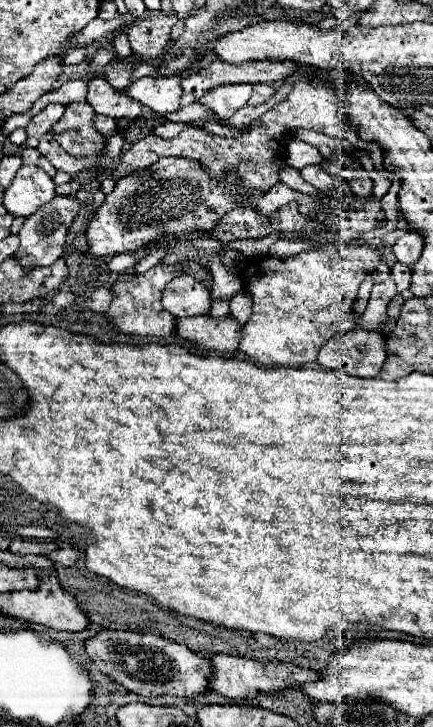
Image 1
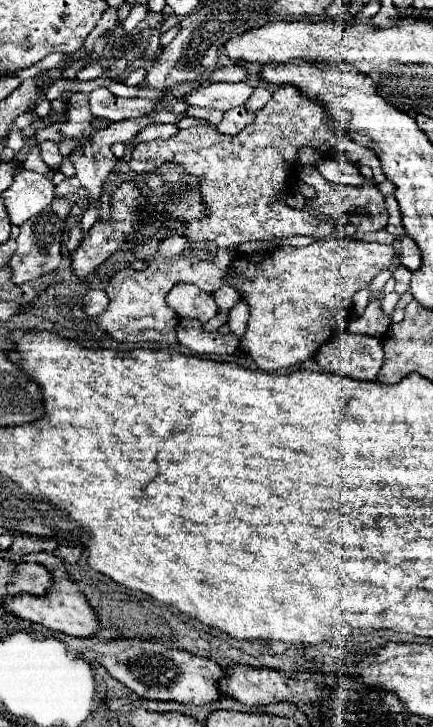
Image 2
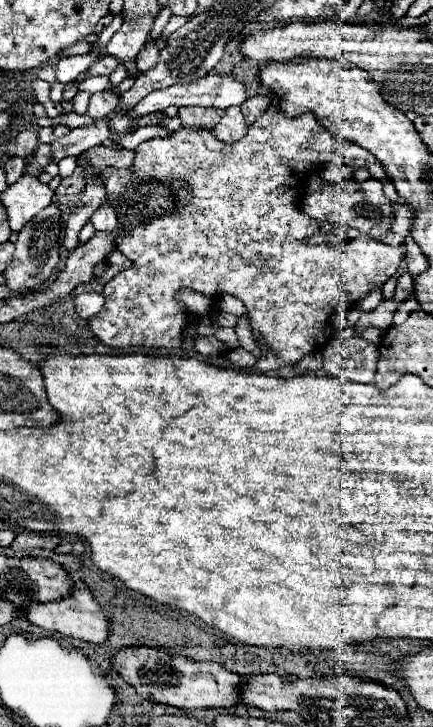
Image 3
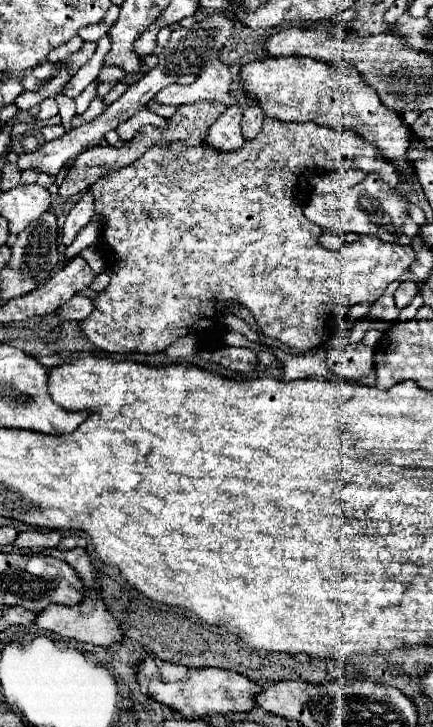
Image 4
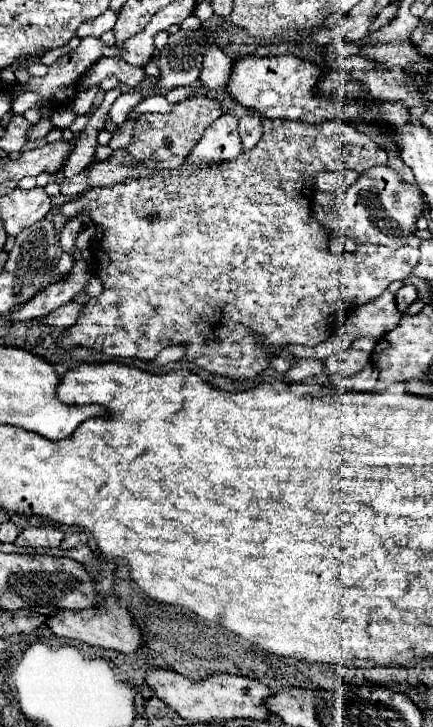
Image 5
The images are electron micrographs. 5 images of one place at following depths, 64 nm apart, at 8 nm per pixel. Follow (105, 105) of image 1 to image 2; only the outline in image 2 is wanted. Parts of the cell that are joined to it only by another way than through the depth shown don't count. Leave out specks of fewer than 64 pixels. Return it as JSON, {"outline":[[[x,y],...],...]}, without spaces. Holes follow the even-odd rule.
{"outline":[[[96,88],[90,92],[90,112],[96,118],[108,118],[108,120],[128,120],[138,118],[144,114],[150,114],[156,110],[160,100],[148,100],[148,98],[118,98],[106,88]]]}

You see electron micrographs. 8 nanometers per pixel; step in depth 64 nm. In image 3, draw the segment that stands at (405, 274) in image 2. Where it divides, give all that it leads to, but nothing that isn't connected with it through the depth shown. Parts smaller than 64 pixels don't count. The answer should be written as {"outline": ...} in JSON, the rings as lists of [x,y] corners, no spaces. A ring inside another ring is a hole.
{"outline":[[[404,272],[400,278],[398,278],[398,286],[396,286],[396,292],[394,292],[394,300],[400,304],[404,300],[408,300],[408,296],[414,294],[414,278]]]}

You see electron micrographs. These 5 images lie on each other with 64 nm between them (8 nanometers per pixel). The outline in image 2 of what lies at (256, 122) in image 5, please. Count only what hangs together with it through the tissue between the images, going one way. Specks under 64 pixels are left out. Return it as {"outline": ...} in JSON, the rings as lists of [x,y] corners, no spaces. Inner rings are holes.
{"outline":[[[256,88],[256,90],[252,92],[252,96],[244,102],[244,108],[246,108],[248,112],[258,112],[270,98],[272,98],[272,94],[270,94],[268,90],[264,90],[264,88]]]}

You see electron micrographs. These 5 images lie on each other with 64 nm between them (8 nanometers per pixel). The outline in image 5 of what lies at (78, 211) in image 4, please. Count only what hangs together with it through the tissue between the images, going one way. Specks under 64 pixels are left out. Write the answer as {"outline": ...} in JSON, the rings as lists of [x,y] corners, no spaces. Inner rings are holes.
{"outline":[[[80,216],[80,222],[76,220],[70,220],[64,228],[62,228],[62,234],[60,234],[60,248],[64,252],[70,252],[74,256],[74,260],[80,260],[82,258],[82,252],[76,248],[76,236],[78,232],[82,230],[82,224],[88,222],[88,216]]]}

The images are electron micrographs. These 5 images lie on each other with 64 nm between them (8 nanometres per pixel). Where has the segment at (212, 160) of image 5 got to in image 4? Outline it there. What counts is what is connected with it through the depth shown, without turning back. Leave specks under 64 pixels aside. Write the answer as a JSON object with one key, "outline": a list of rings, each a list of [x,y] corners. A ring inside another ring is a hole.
{"outline":[[[230,106],[210,128],[202,144],[208,148],[216,148],[220,152],[234,152],[244,144],[242,132],[240,132],[240,106]]]}

